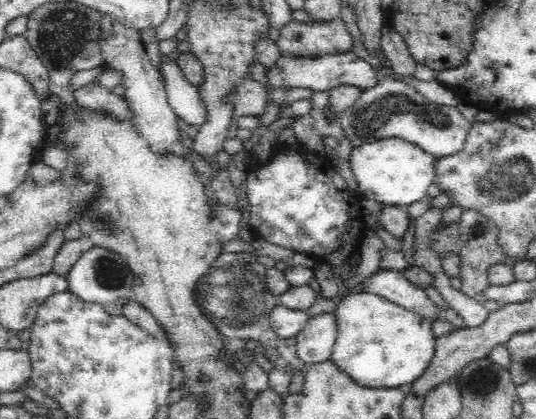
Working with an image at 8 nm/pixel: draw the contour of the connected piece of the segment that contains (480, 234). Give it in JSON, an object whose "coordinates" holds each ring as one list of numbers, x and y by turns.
{"coordinates":[[466,209,462,212,460,223,458,224,458,252,461,259,460,280,462,280,461,293,468,295,471,299,479,301,481,291,489,287,488,269,495,264,505,264,509,266,510,261,502,255,501,249,497,245,497,227,492,220,481,215,480,212]]}

